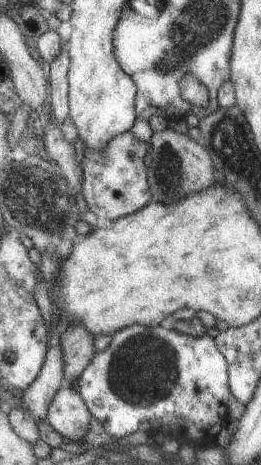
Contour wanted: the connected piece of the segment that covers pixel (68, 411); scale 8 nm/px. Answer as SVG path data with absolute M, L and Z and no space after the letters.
M68 385L53 396L45 420L66 440L78 441L83 439L91 418L85 402Z

